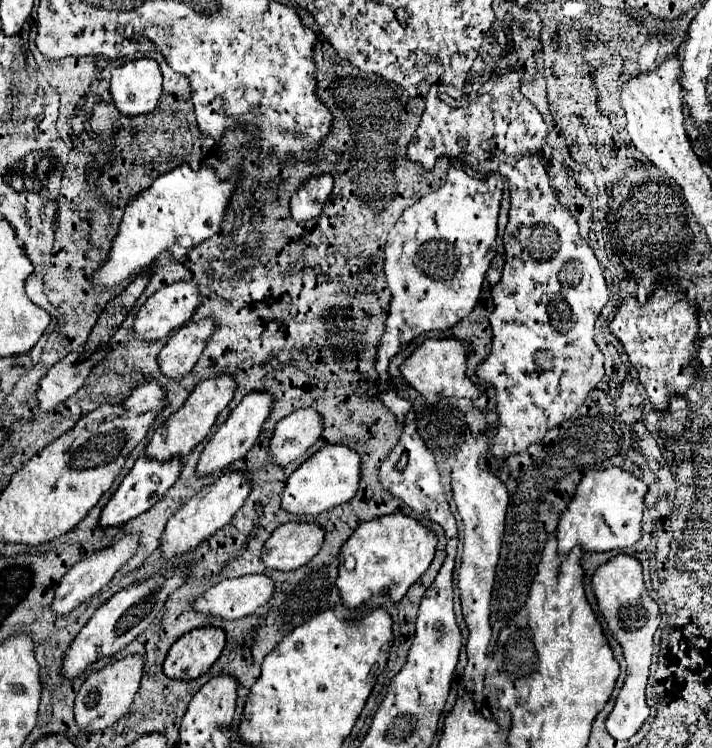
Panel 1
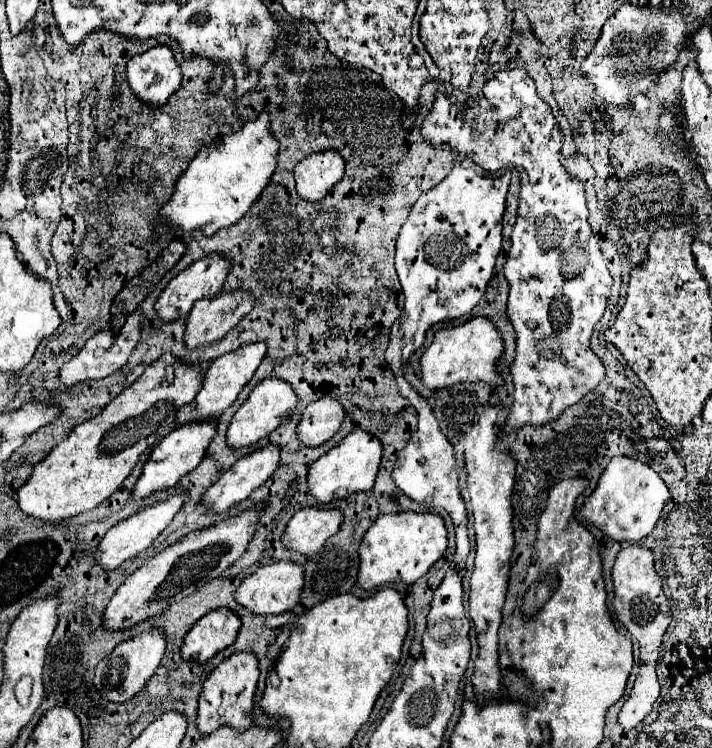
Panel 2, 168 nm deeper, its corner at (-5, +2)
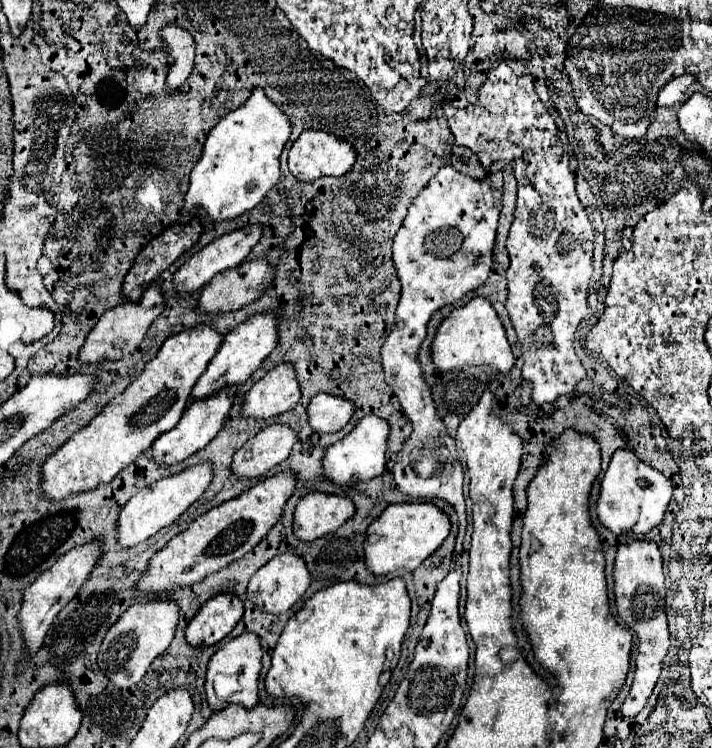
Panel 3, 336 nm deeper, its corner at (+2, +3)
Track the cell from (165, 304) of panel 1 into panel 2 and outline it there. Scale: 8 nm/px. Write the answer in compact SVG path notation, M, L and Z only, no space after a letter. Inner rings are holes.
M208 254L206 258L198 260L196 264L188 266L186 270L182 270L176 278L170 280L170 284L164 288L164 292L160 294L158 302L156 302L156 312L162 320L176 320L176 318L182 318L182 316L188 316L190 308L194 306L196 300L202 300L202 298L208 298L208 296L216 296L222 286L224 286L224 280L226 276L230 274L230 268L232 264L222 256L222 254Z

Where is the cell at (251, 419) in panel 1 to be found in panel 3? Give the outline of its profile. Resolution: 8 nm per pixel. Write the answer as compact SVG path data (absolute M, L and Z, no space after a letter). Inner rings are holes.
M281 363L259 379L245 395L241 417L245 419L275 419L291 411L301 399L301 391L293 367Z

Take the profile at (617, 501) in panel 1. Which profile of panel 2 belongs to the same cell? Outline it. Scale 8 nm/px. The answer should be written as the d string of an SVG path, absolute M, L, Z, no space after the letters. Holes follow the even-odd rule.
M616 456L600 476L600 482L592 496L578 512L578 520L592 522L596 528L600 528L606 536L614 540L638 542L654 530L660 512L668 500L670 490L666 482L648 464L628 456Z

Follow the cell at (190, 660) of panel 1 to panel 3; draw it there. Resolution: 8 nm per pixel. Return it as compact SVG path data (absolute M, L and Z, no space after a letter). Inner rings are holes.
M221 593L209 599L185 627L191 647L207 647L219 643L243 617L243 603L233 593Z

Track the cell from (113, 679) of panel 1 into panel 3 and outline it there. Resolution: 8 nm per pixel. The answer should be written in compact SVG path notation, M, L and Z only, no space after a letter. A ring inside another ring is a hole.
M151 601L151 603L131 605L119 617L119 621L107 631L101 643L101 649L97 655L97 663L99 667L103 667L101 673L107 679L111 679L111 683L117 685L119 689L129 689L137 685L147 673L153 659L169 647L175 635L177 619L179 619L179 605L173 601Z

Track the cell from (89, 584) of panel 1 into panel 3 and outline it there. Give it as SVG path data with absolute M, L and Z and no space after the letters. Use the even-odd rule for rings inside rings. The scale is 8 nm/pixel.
M199 463L193 467L187 467L185 471L159 479L157 483L141 489L135 497L127 501L127 505L121 509L119 519L117 519L117 545L119 547L133 547L137 543L143 543L151 535L155 535L159 529L171 525L185 509L195 503L201 493L207 489L211 481L211 463Z

